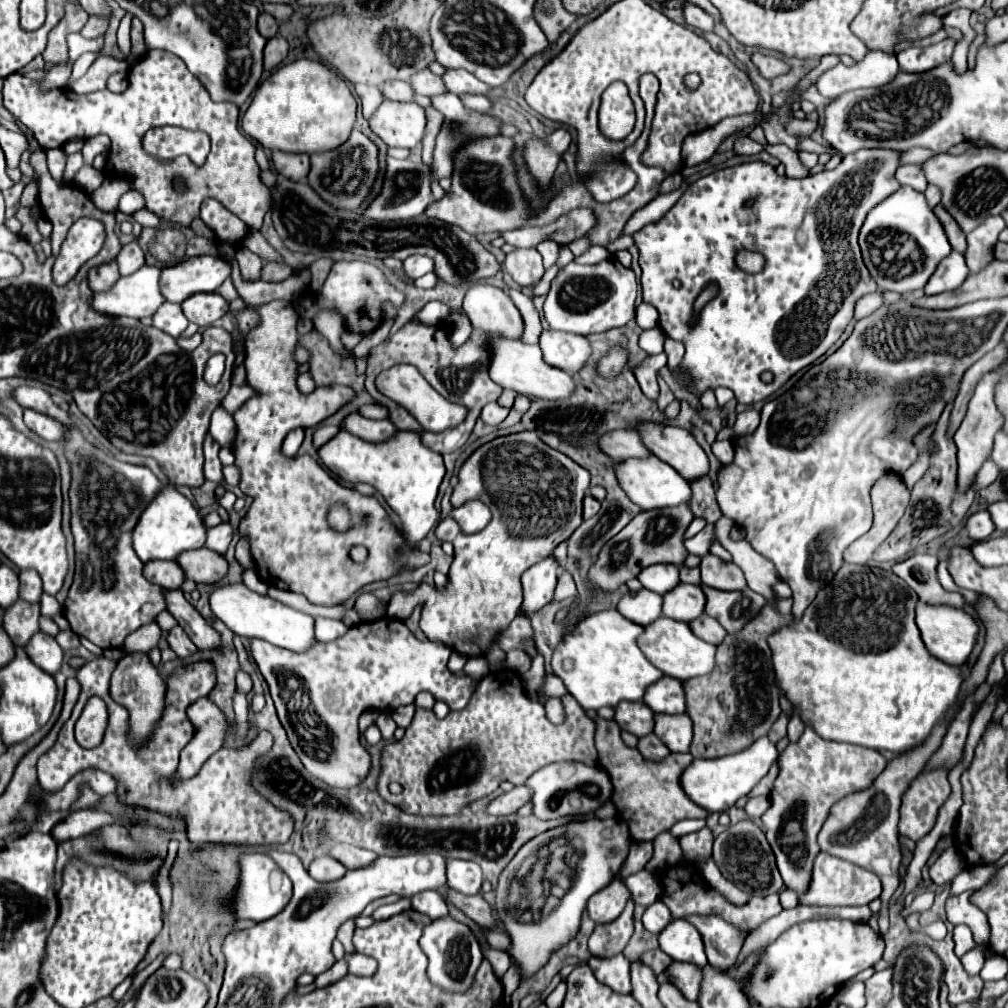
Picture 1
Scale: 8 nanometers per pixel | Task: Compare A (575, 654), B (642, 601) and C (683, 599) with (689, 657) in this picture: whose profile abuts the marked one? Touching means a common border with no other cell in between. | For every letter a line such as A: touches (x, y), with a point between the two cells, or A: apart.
A: touches (645, 655)
B: touches (653, 621)
C: touches (675, 619)

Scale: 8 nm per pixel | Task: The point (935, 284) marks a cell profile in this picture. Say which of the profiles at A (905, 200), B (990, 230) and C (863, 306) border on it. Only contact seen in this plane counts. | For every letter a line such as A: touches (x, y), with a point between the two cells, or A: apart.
A: touches (936, 269)
B: touches (966, 264)
C: apart

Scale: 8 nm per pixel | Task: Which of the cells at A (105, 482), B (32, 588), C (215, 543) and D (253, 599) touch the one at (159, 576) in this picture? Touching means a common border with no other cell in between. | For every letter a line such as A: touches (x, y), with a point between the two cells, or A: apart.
A: touches (148, 579)
B: apart
C: apart
D: apart

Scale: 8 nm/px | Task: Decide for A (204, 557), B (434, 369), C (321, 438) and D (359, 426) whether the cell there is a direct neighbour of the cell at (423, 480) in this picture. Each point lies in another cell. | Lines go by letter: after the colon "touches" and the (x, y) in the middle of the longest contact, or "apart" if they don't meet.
A: apart
B: touches (428, 447)
C: touches (329, 439)
D: touches (366, 439)

